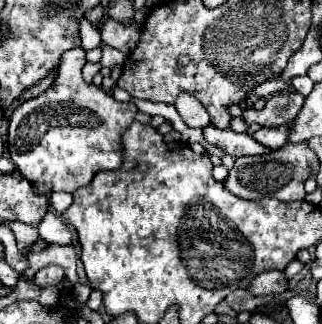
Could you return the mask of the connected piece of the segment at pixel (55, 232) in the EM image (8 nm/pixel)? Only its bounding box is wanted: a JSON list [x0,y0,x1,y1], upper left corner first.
[38,212,72,244]

